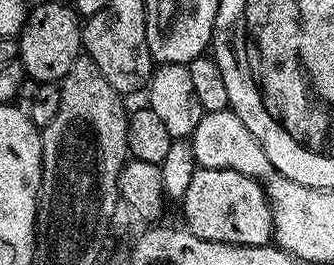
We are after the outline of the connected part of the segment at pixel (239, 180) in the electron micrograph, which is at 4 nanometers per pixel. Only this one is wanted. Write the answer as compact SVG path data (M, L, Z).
M198 168L188 190L180 200L182 214L186 217L185 229L204 240L223 242L233 246L265 246L271 241L274 233L274 217L270 211L270 200L265 189L256 178L249 178L235 170L217 170L216 168Z

